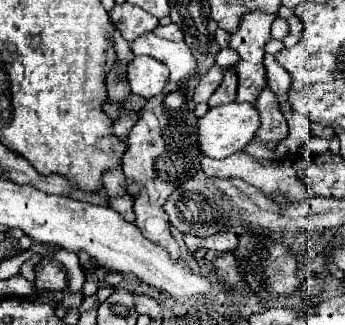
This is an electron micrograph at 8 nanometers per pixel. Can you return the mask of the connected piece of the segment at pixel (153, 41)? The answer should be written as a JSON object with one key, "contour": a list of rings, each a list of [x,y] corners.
{"contour":[[[145,34],[131,44],[131,52],[149,54],[149,56],[157,58],[159,62],[163,62],[171,70],[169,80],[177,82],[177,84],[197,76],[197,72],[199,72],[197,58],[193,56],[193,52],[189,50],[189,46],[183,40],[171,42],[171,40],[161,40],[155,34]]]}

